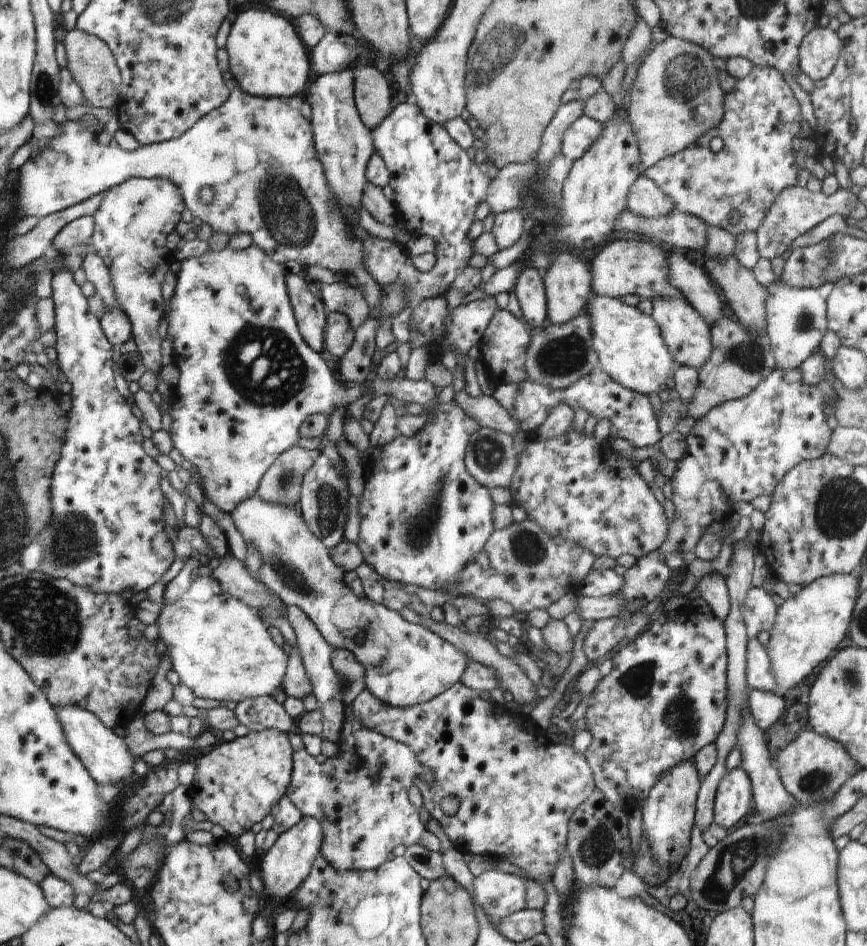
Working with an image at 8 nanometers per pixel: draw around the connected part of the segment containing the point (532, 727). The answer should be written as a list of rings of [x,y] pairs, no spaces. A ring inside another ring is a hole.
[[[456,682],[450,689],[442,692],[433,700],[423,703],[422,705],[412,707],[392,707],[386,704],[379,703],[377,699],[366,689],[362,690],[356,696],[352,704],[353,718],[365,728],[374,730],[383,736],[392,738],[405,746],[416,754],[418,763],[424,768],[428,768],[434,774],[434,782],[428,784],[430,792],[422,792],[424,796],[423,808],[428,812],[431,818],[434,818],[439,826],[442,826],[443,832],[448,836],[452,846],[454,846],[462,854],[480,855],[486,859],[493,859],[497,857],[505,858],[506,861],[516,866],[526,879],[538,883],[546,882],[553,878],[553,873],[561,857],[565,856],[567,852],[567,839],[569,838],[569,831],[567,823],[570,821],[572,814],[578,809],[578,806],[585,802],[595,790],[595,781],[589,768],[588,762],[584,754],[578,754],[573,746],[566,746],[566,744],[554,744],[544,731],[530,715],[521,714],[518,711],[508,710],[505,705],[499,705],[491,700],[482,700],[479,698],[476,689],[470,689],[463,686],[460,682]],[[446,796],[457,796],[460,799],[460,808],[458,812],[452,817],[443,814],[440,803]]]

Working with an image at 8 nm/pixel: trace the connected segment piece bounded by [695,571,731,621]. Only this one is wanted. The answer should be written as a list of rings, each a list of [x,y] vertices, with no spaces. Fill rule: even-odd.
[[[714,571],[704,576],[695,589],[700,591],[700,597],[710,605],[713,615],[722,621],[728,617],[731,603],[726,580],[722,575]]]

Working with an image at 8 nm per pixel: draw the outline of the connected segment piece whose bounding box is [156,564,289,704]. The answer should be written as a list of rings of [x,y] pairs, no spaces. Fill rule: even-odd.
[[[213,564],[200,565],[188,590],[188,597],[174,602],[164,602],[161,614],[156,621],[161,627],[159,638],[168,647],[166,654],[174,672],[178,673],[180,683],[186,685],[197,698],[216,700],[216,702],[240,703],[248,698],[273,697],[283,686],[289,656],[278,646],[269,634],[268,625],[256,610],[247,606],[234,596],[222,593],[214,595],[212,590]]]

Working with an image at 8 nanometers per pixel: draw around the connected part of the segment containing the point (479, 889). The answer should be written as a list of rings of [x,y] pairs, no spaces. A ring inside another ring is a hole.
[[[495,869],[474,878],[477,902],[488,918],[504,919],[526,907],[526,881],[520,875],[504,874]]]

